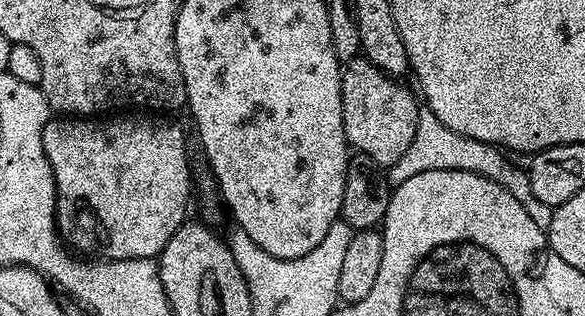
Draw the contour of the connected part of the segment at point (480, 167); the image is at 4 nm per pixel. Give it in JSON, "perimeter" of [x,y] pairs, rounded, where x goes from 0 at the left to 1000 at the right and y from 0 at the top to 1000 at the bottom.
{"perimeter":[[[726,332],[715,358],[713,418],[706,427],[704,456],[685,497],[685,509],[675,513],[662,535],[662,566],[677,592],[715,547],[740,544],[747,535],[815,547],[817,557],[834,560],[836,570],[850,576],[867,611],[875,614],[891,649],[896,649],[897,674],[903,674],[918,718],[933,728],[944,696],[945,661],[925,649],[918,623],[911,620],[909,585],[899,544],[911,528],[913,491],[909,478],[863,481],[836,449],[815,446],[814,437],[778,421],[764,396],[756,392],[747,364]]]}

